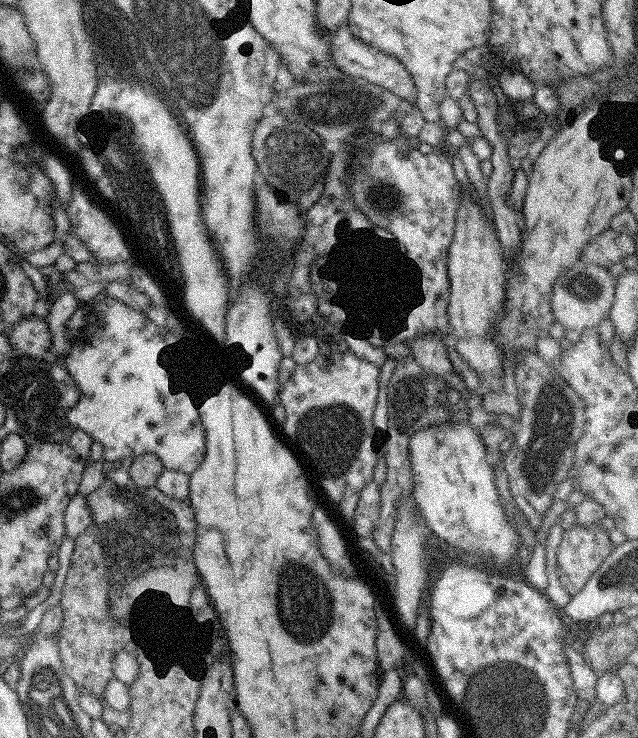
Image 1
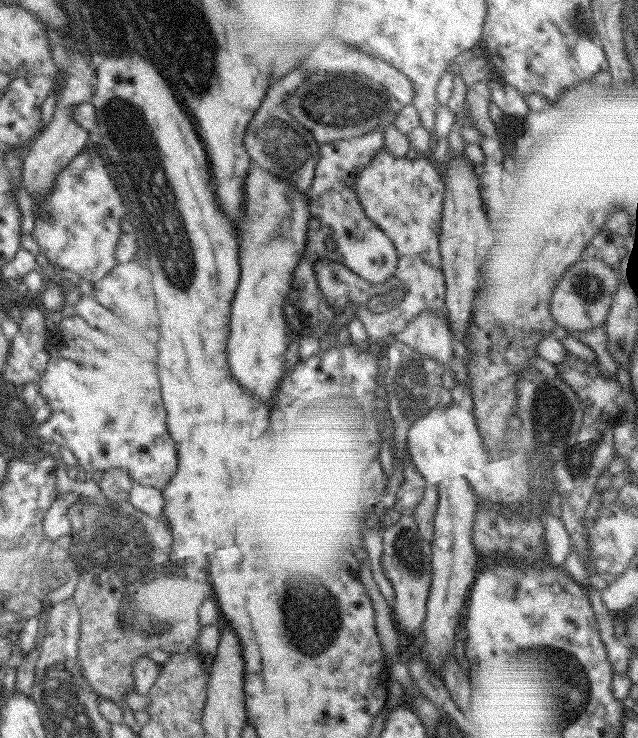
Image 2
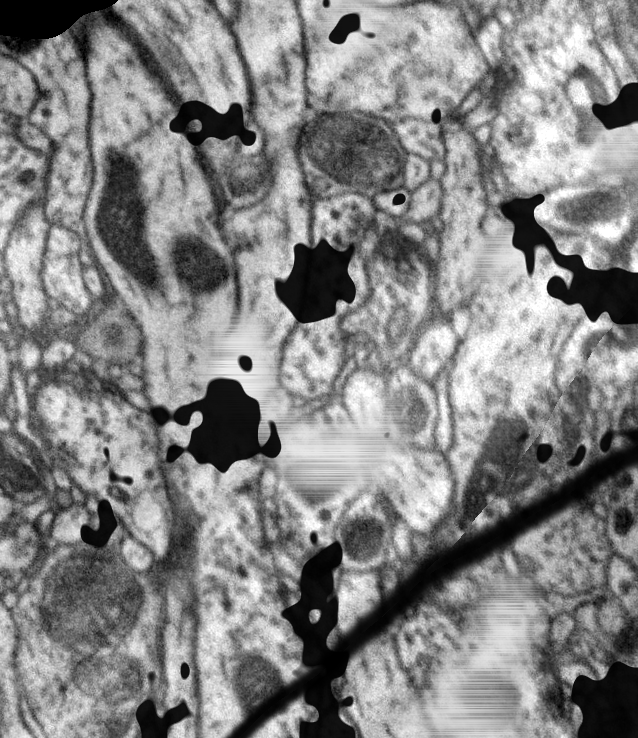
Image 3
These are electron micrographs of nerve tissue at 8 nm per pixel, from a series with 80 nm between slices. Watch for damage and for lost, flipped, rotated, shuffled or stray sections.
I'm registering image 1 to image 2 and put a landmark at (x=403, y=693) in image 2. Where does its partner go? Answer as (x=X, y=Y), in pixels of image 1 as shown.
(x=402, y=686)

